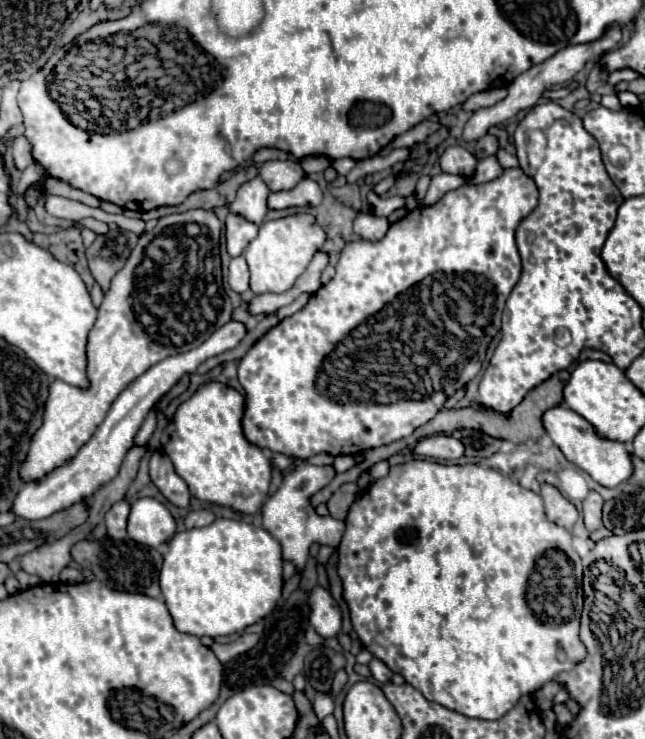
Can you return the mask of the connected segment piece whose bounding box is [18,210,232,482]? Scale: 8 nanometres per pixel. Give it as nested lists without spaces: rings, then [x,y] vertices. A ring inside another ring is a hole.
[[[188,210],[182,214],[164,216],[158,220],[154,230],[140,236],[134,252],[130,254],[130,260],[126,262],[126,268],[122,268],[122,272],[118,272],[118,276],[114,276],[110,282],[110,290],[98,308],[96,324],[88,334],[86,376],[90,386],[76,388],[62,380],[54,380],[50,384],[42,426],[30,438],[28,454],[18,466],[18,476],[22,482],[42,480],[52,470],[68,464],[98,430],[106,418],[106,412],[110,410],[110,404],[126,386],[130,386],[138,376],[142,376],[160,360],[198,348],[212,336],[214,328],[218,330],[232,320],[232,302],[222,286],[218,246],[220,222],[212,210]]]

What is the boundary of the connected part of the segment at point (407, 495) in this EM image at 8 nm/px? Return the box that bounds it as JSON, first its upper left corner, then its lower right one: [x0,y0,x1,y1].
[338,460,586,720]

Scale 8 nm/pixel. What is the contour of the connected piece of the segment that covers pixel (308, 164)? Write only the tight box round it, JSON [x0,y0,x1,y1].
[300,156,330,174]

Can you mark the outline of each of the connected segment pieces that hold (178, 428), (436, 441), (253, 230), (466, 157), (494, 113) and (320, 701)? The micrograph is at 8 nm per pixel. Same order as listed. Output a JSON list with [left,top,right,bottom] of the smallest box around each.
[[164,382,270,514],[414,434,464,460],[226,214,258,256],[440,146,476,176],[462,24,622,142],[314,692,334,718]]

